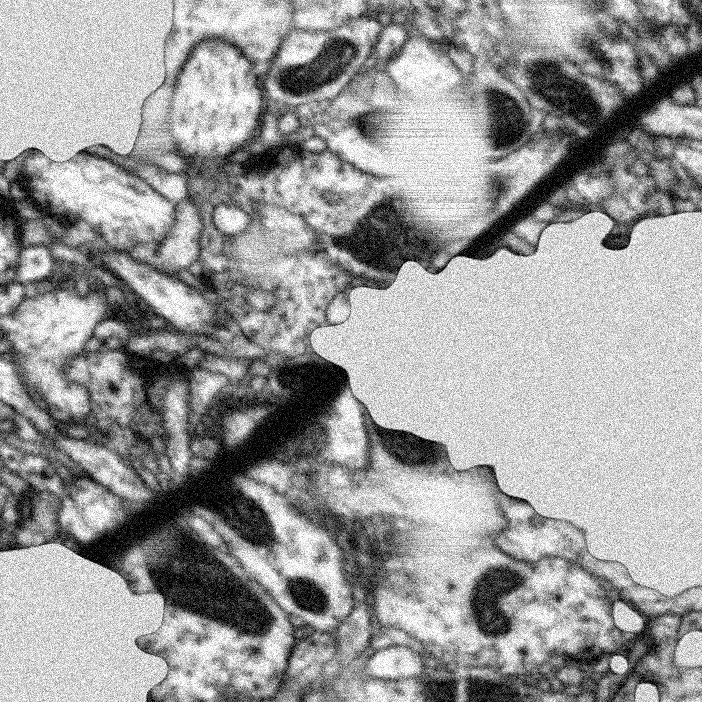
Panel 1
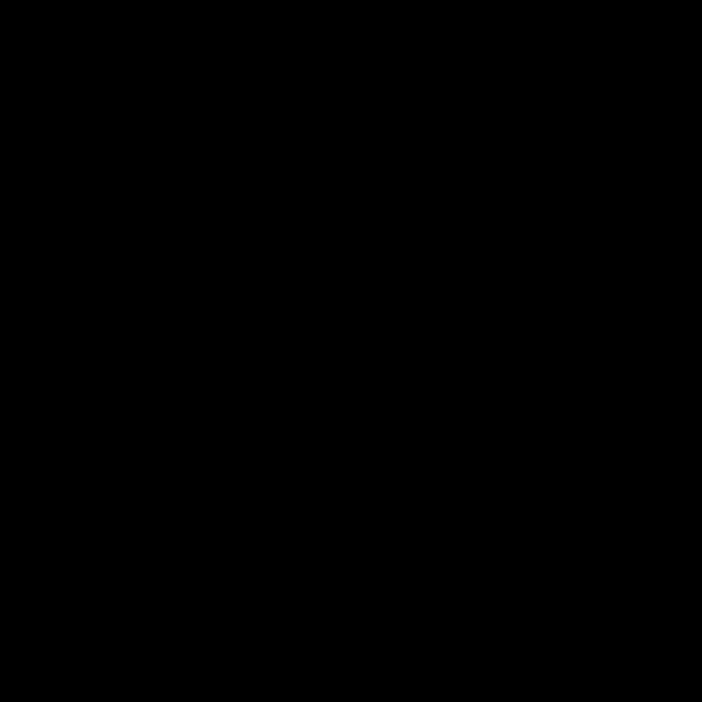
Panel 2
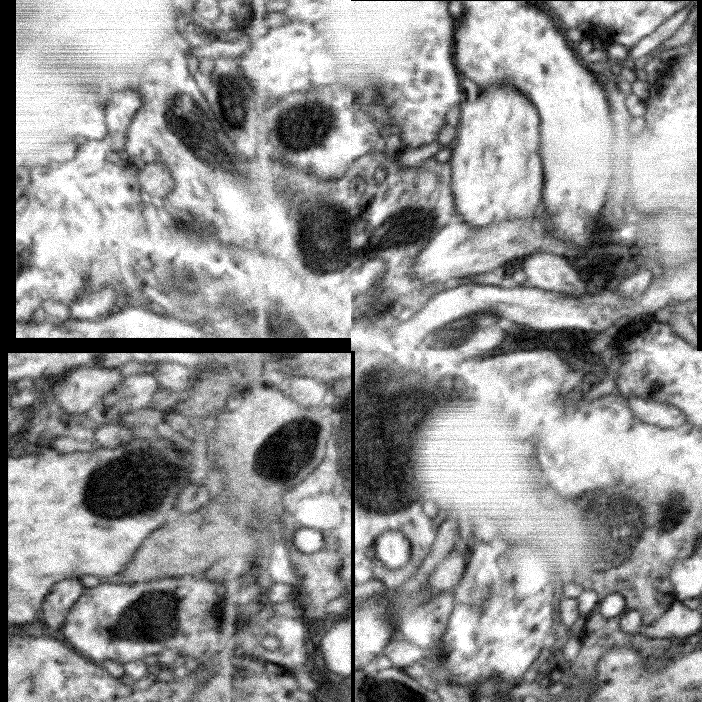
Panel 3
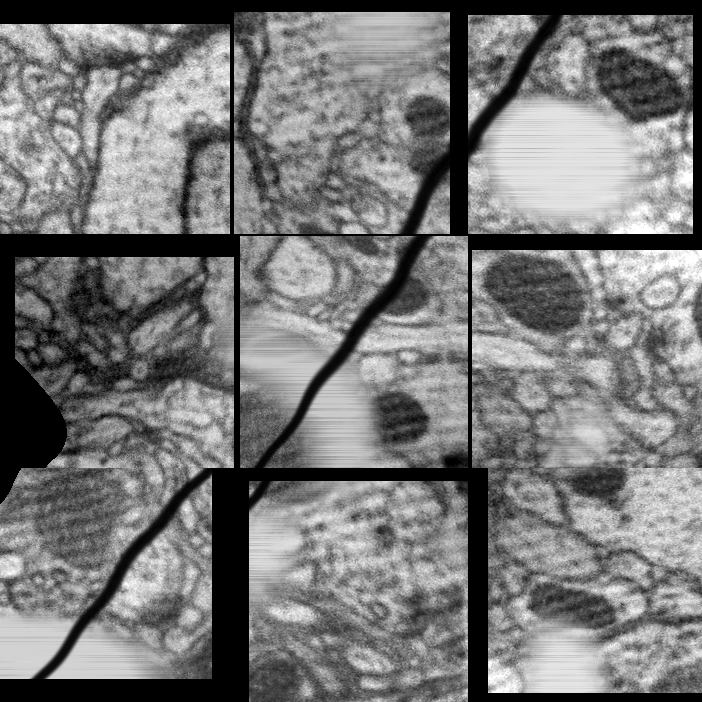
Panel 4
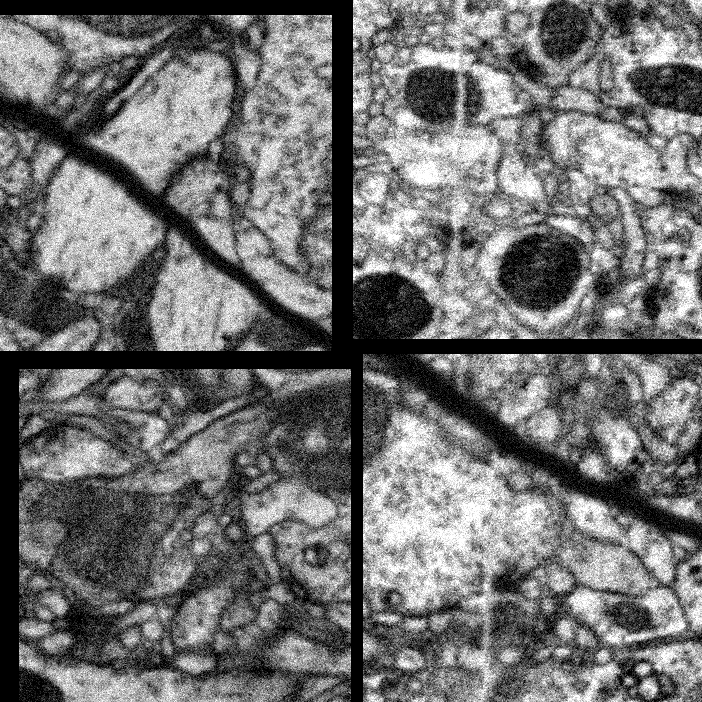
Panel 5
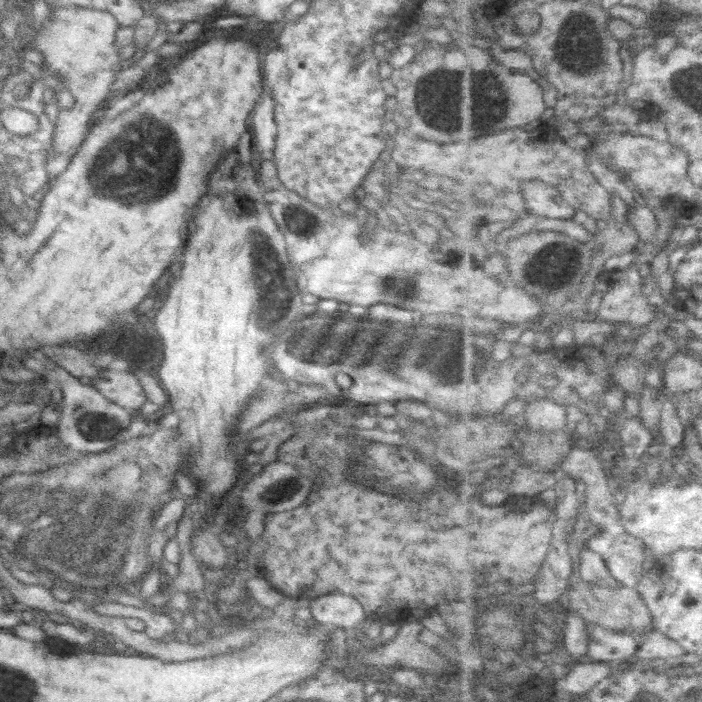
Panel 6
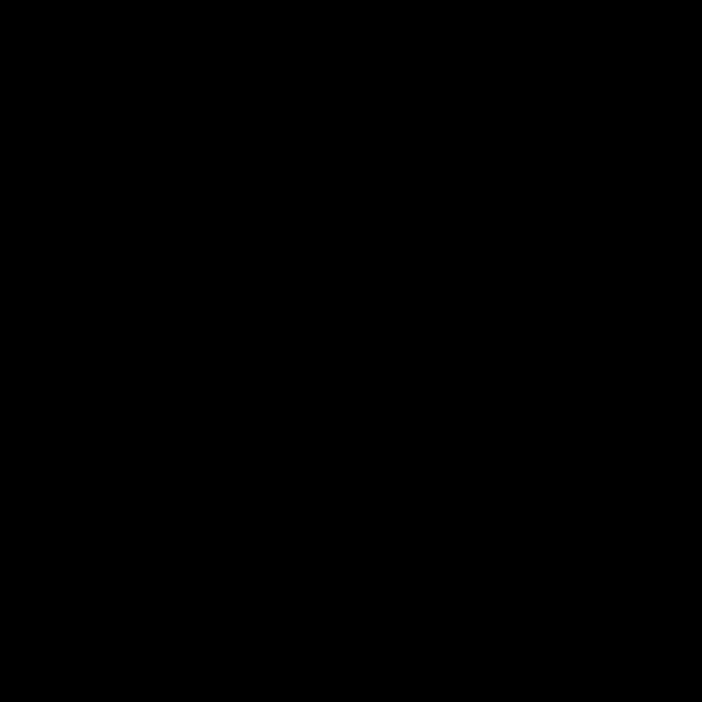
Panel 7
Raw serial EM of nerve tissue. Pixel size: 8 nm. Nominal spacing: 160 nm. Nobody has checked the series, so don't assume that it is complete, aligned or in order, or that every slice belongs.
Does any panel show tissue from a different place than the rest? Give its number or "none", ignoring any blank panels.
none

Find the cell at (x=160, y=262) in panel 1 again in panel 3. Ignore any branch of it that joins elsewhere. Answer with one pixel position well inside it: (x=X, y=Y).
(x=550, y=272)

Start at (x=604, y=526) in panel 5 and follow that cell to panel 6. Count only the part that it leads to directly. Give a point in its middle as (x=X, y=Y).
(x=593, y=568)

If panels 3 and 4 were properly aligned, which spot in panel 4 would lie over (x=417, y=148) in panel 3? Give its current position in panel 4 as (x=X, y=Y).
(x=293, y=170)

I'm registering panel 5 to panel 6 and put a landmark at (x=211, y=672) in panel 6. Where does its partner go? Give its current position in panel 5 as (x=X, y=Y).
(x=235, y=680)

